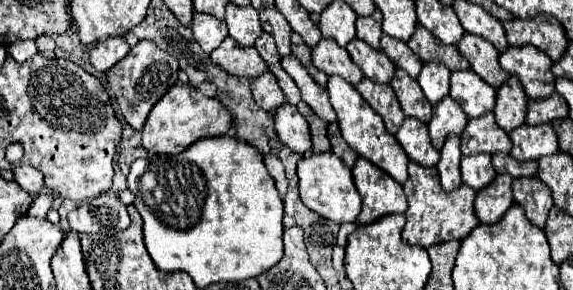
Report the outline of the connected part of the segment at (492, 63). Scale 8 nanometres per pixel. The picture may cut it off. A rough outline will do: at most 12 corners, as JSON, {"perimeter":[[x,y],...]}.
{"perimeter":[[466,33],[458,51],[470,69],[498,89],[510,77],[486,39]]}

